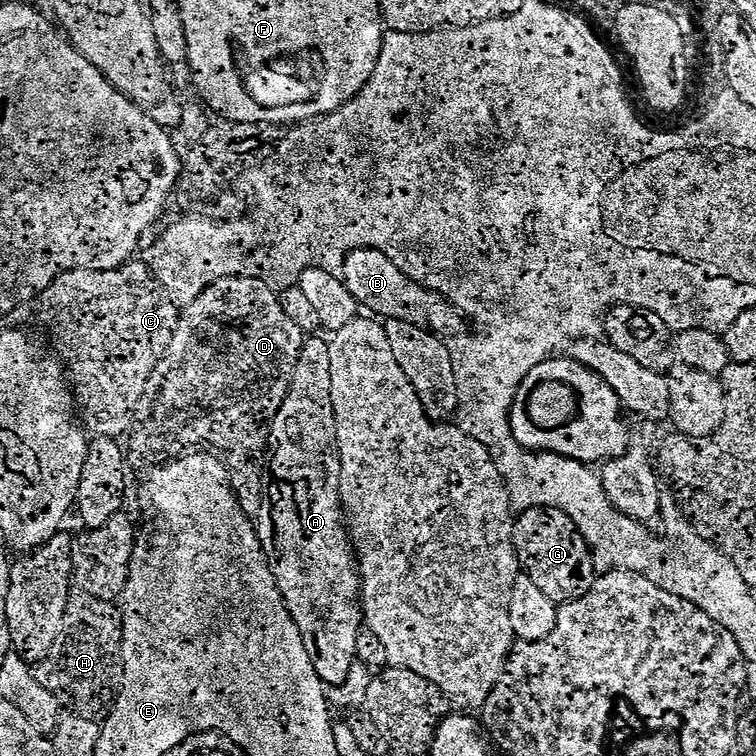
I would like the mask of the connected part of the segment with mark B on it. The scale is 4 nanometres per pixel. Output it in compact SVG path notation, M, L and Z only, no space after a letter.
M359 248L344 259L342 279L350 294L360 303L361 309L370 311L385 321L401 320L416 328L426 328L441 338L449 338L456 332L458 310L445 296L414 282L386 254L373 248Z

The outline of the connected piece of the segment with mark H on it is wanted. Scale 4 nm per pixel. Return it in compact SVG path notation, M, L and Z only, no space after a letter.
M73 591L68 599L64 627L60 636L54 642L51 654L46 659L35 665L34 671L38 682L46 686L46 690L56 693L65 705L73 709L75 715L85 716L87 720L103 721L111 707L116 703L116 698L124 679L124 618L118 614L108 600L95 596L92 592Z

